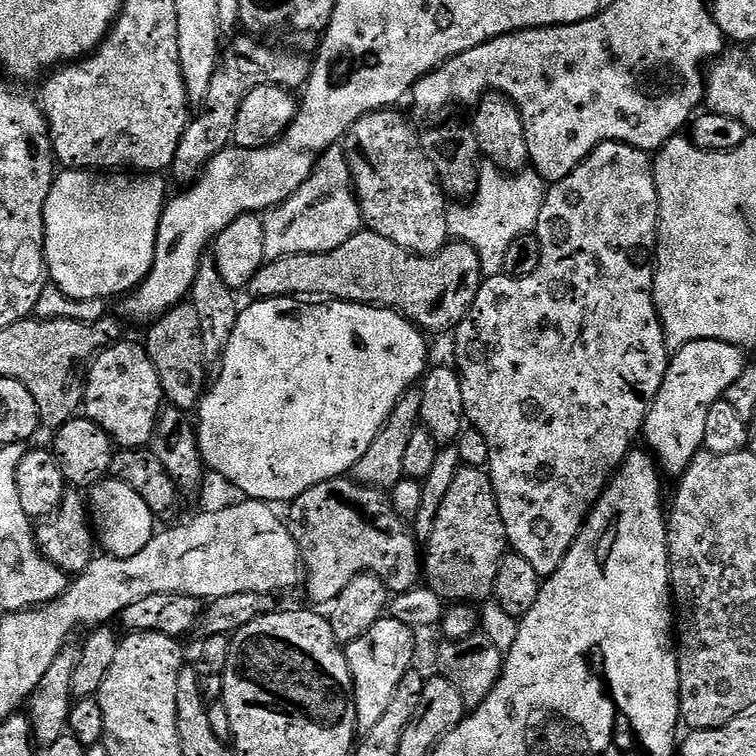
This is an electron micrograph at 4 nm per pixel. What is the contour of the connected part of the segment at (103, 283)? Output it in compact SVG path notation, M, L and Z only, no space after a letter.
M64 170L57 175L52 182L50 194L46 198L46 210L44 211L44 262L51 283L60 288L62 294L75 300L85 300L86 298L108 300L113 298L112 296L121 295L120 297L123 297L125 294L131 293L147 278L156 257L158 226L164 213L166 197L169 195L168 188L164 185L164 178L160 174L109 174L104 170Z

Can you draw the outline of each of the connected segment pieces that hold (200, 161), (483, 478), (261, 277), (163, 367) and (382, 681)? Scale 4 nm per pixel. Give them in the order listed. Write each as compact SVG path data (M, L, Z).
M240 36L232 44L232 49L223 53L214 78L210 82L210 90L202 101L200 113L191 117L188 128L178 142L178 150L174 154L174 162L170 175L180 186L191 186L204 174L204 167L219 152L233 143L232 132L236 128L236 112L242 106L246 94L258 86L273 84L289 90L303 89L312 76L313 61L308 60L300 52L287 52L284 48L271 48L260 40L251 40L248 36Z
M461 467L434 522L434 534L426 541L422 576L445 602L484 602L494 593L498 566L509 555L506 526L498 510L492 478L482 468Z
M362 230L329 252L269 259L254 274L247 291L261 300L279 296L331 298L392 308L403 312L417 328L433 334L451 333L462 323L485 279L482 262L468 244L449 242L434 256L417 256L382 234Z
M191 302L178 303L169 312L164 312L158 319L151 321L148 330L148 356L154 362L154 370L158 370L165 401L187 414L199 409L210 375L208 376L209 365L204 359L202 322L198 322L198 310L194 310Z
M391 618L380 620L362 638L346 646L348 665L352 675L352 687L356 689L356 731L363 734L374 730L374 725L381 720L382 714L394 699L394 694L402 678L413 667L412 659L416 656L417 633L408 624Z

